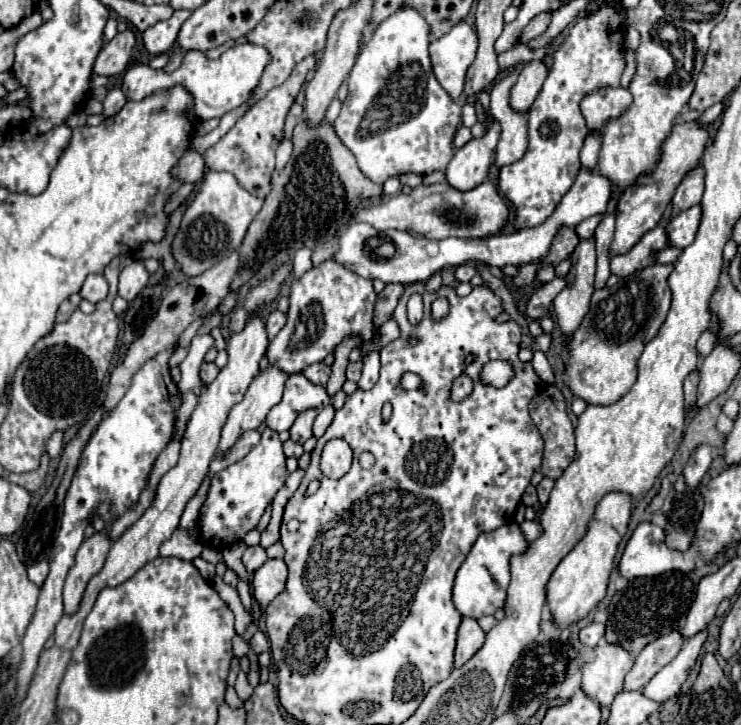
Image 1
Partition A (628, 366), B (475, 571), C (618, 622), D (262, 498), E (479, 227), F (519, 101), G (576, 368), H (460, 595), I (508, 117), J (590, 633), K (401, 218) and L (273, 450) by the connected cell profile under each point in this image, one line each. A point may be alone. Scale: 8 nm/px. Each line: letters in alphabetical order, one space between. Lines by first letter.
A G
B H
C
D L
E K
F
I
J

